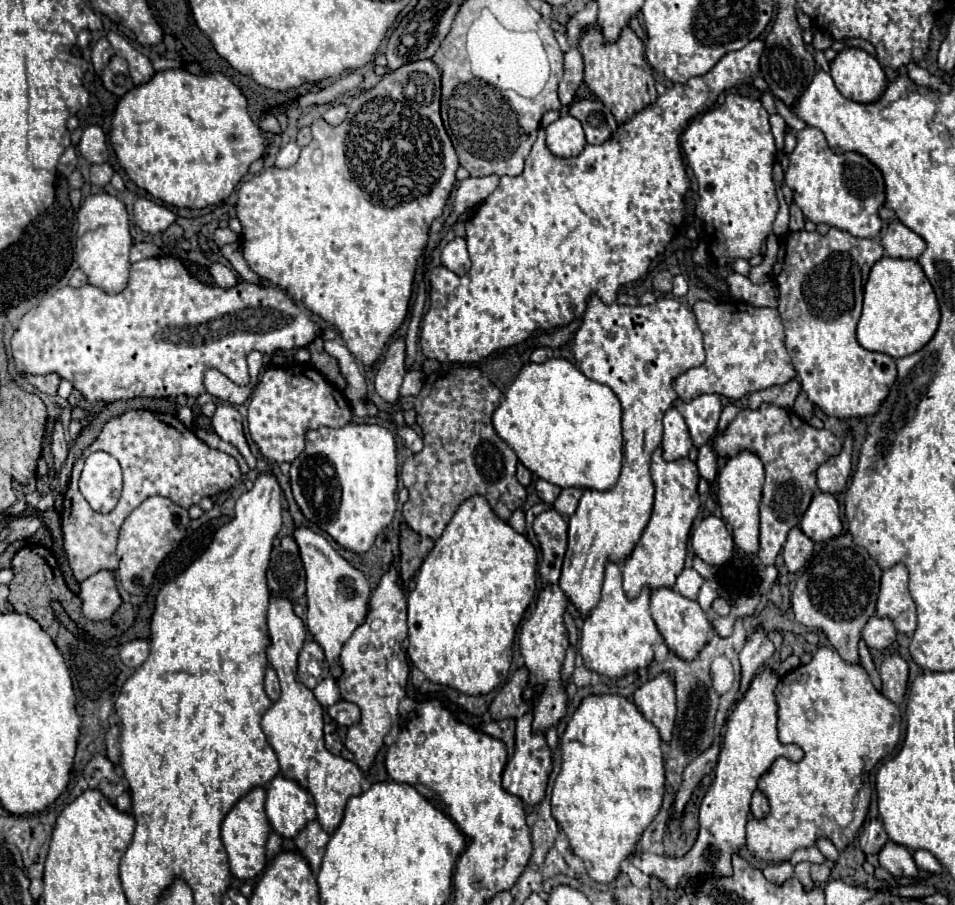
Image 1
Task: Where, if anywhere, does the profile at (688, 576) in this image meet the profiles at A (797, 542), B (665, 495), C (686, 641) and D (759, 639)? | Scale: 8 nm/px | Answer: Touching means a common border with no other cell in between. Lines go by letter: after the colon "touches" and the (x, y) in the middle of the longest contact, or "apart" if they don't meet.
A: apart
B: touches (677, 578)
C: touches (683, 595)
D: apart

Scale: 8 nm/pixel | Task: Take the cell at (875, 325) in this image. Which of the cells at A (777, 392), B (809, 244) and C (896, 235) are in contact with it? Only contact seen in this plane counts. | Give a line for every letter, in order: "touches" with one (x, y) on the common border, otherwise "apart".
A: apart
B: touches (861, 312)
C: touches (900, 257)

